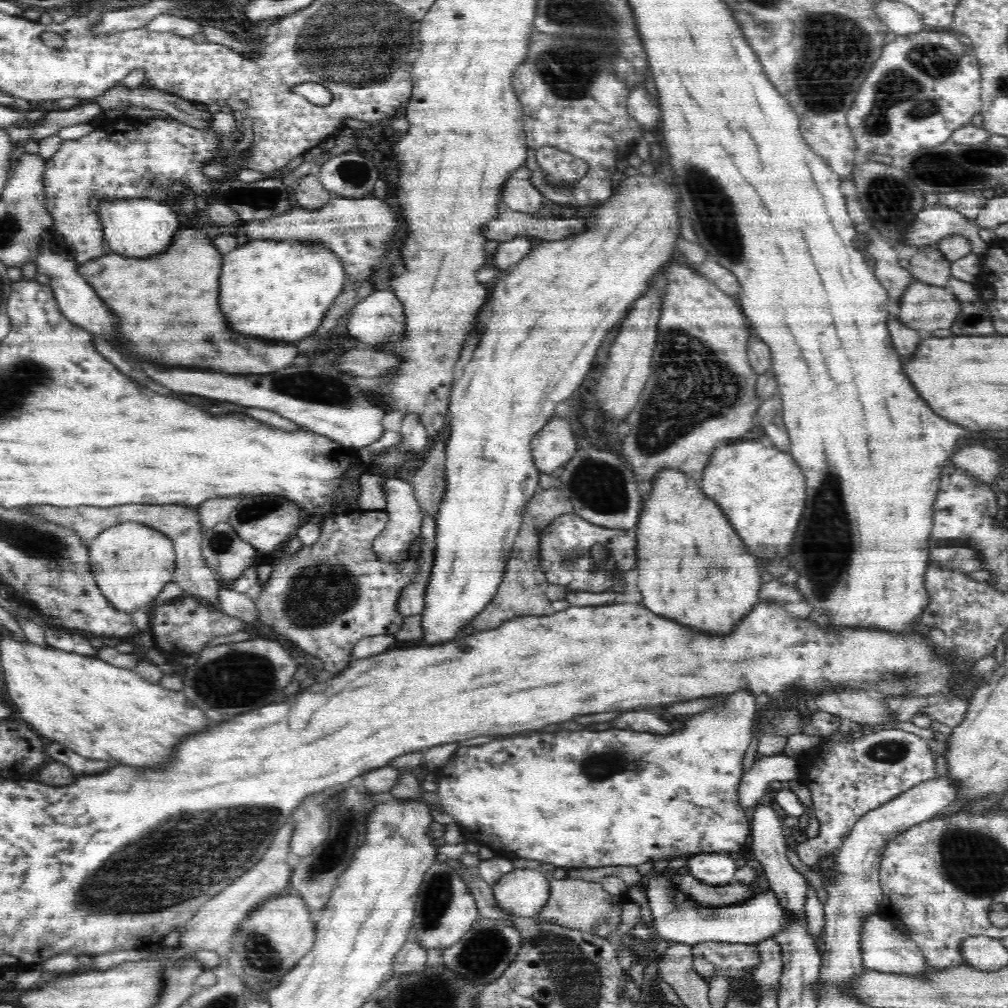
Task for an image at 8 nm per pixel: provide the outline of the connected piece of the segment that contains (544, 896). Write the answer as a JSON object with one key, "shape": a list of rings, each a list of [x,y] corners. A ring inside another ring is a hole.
{"shape":[[[515,868],[492,885],[498,907],[514,916],[533,917],[546,906],[550,897],[550,879],[541,869]]]}

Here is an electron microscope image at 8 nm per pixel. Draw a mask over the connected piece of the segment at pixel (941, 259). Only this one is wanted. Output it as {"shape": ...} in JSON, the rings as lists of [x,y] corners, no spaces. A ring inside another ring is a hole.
{"shape":[[[938,248],[918,251],[909,262],[912,265],[911,274],[915,281],[944,287],[952,278],[950,261]]]}

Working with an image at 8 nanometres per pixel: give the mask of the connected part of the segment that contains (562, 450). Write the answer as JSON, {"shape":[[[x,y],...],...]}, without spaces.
{"shape":[[[554,415],[534,436],[531,453],[541,473],[552,474],[561,469],[577,451],[577,437],[568,420]]]}

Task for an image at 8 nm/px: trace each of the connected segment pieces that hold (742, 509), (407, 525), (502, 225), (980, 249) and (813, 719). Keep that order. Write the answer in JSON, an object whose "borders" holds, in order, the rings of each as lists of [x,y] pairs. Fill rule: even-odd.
{"borders":[[[[740,440],[738,448],[720,448],[714,458],[705,466],[702,476],[702,490],[710,492],[718,504],[724,504],[726,516],[734,524],[736,532],[748,540],[752,546],[752,554],[758,558],[772,560],[776,556],[790,554],[790,544],[794,540],[796,528],[800,524],[804,502],[806,502],[806,482],[802,470],[796,466],[793,456],[781,451],[768,442],[760,440]],[[742,470],[744,472],[728,472]]],[[[397,475],[392,480],[386,480],[384,484],[386,493],[386,514],[389,516],[386,526],[373,540],[372,548],[382,562],[402,564],[410,559],[410,547],[418,536],[421,536],[422,509],[414,496],[413,486],[408,481],[398,480]]],[[[520,211],[500,213],[481,228],[481,234],[489,240],[507,241],[517,236],[525,236],[533,241],[554,241],[582,232],[583,220],[574,216],[570,218],[532,215]]],[[[938,203],[917,212],[902,239],[906,246],[932,246],[941,238],[960,234],[970,240],[976,254],[983,256],[988,251],[989,244],[980,238],[979,230],[975,220],[968,220],[964,213]]],[[[818,710],[803,718],[802,734],[826,736],[825,741],[796,759],[800,770],[797,780],[810,790],[814,814],[820,825],[816,838],[796,844],[795,852],[799,859],[811,868],[821,858],[829,857],[840,848],[844,836],[861,816],[937,776],[938,751],[933,749],[933,743],[914,733],[894,728],[866,731],[857,734],[855,739],[848,739],[848,733],[838,733],[839,719],[836,715]]]]}

